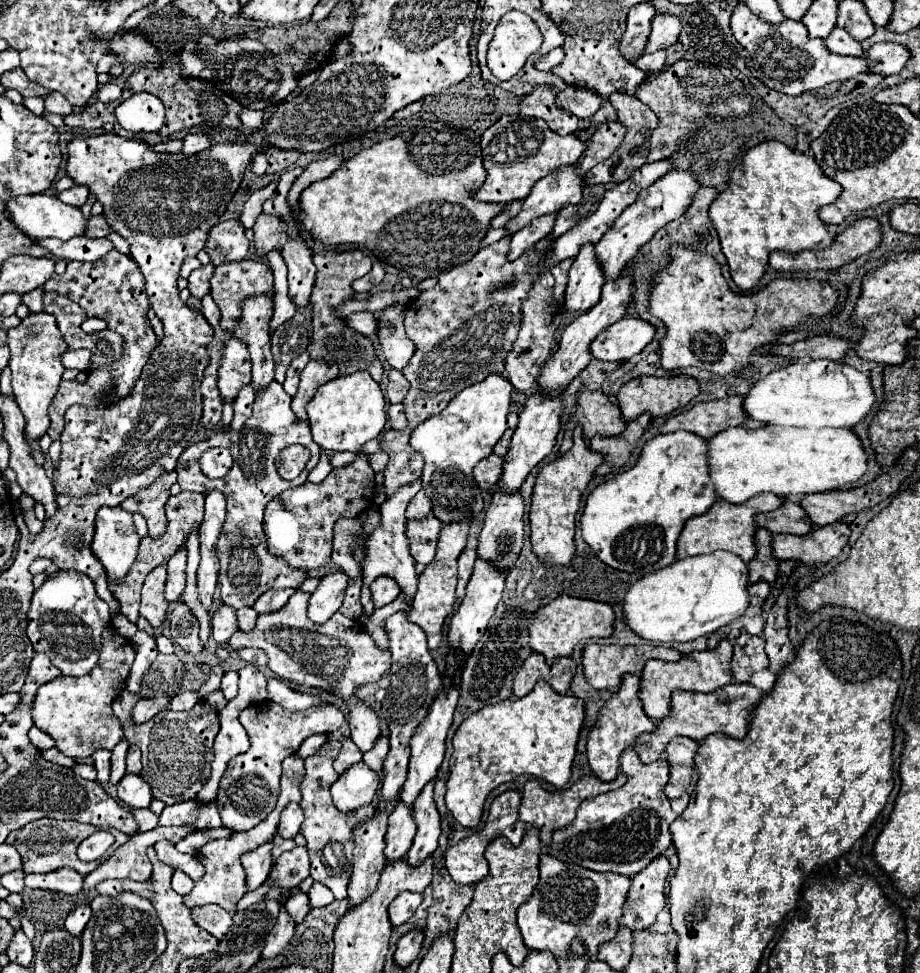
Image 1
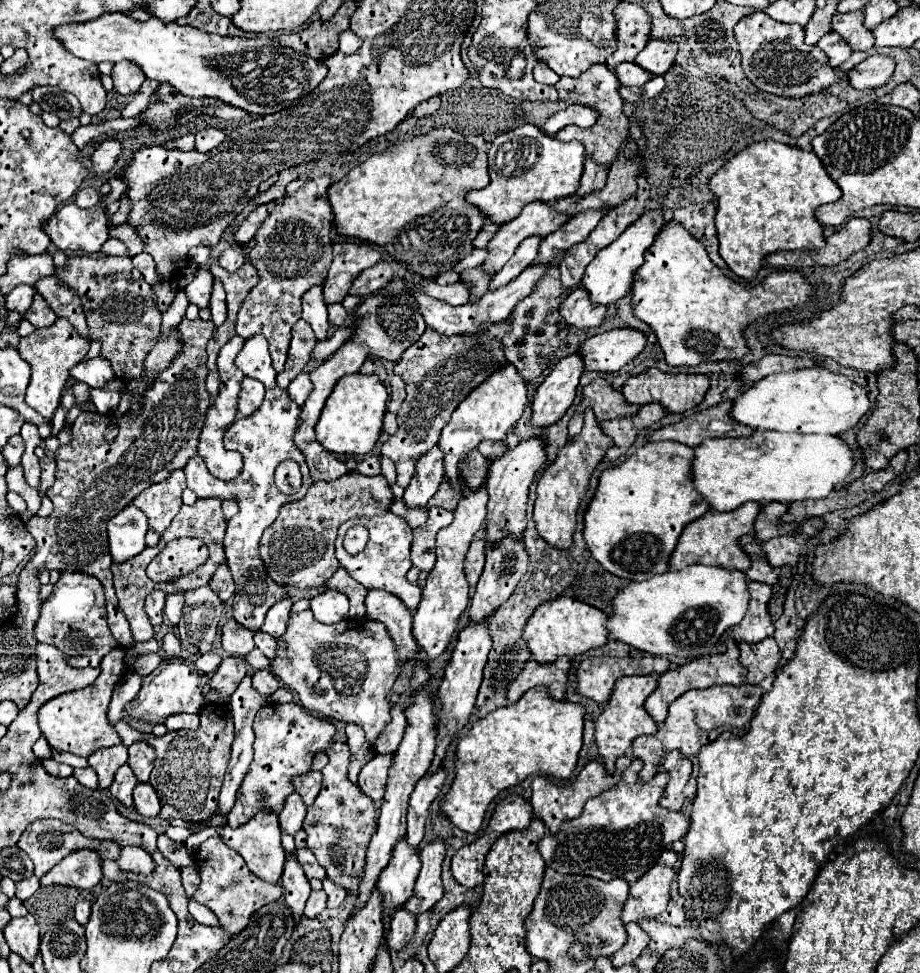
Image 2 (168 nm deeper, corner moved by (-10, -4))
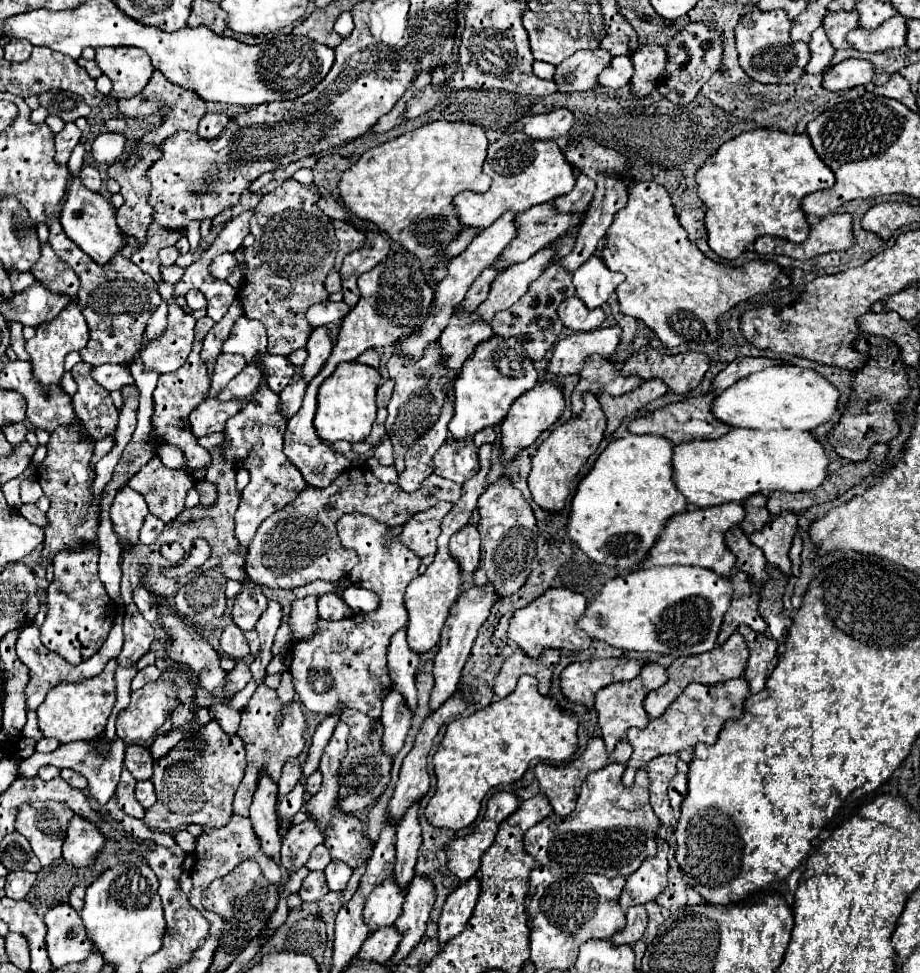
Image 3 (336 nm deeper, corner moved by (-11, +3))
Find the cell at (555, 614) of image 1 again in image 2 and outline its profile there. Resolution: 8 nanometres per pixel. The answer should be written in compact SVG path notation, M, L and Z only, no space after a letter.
M560 596L552 602L546 602L536 608L534 616L528 620L528 624L524 628L524 640L528 642L528 648L536 662L552 664L558 656L576 658L578 654L604 646L608 642L606 620L608 620L608 614L602 614L602 610L598 610L590 604L584 604L576 598Z

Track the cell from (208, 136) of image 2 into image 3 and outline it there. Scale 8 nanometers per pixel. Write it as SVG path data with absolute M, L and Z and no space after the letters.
M205 113L205 115L201 117L201 121L199 121L197 133L199 133L203 139L213 139L213 137L217 137L217 135L225 129L227 121L229 121L229 117L223 115L223 113Z

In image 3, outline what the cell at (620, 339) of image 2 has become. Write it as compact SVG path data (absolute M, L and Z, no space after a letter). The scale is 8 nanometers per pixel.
M617 325L607 329L573 333L555 345L547 371L551 375L575 375L583 369L587 355L599 353L603 357L611 357L619 345L619 337L621 329Z

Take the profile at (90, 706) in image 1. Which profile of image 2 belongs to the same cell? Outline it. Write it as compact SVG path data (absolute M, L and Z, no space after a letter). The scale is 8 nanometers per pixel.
M116 646L102 658L102 664L100 664L102 672L94 680L94 684L90 684L82 690L66 692L66 694L56 696L54 700L48 700L46 704L42 704L42 708L38 712L40 730L42 730L42 736L48 740L48 744L54 750L64 750L64 752L86 758L86 756L90 756L90 752L96 752L98 748L114 746L114 744L122 742L118 732L114 730L114 726L108 720L108 704L110 704L114 688L122 680L122 674L126 674L124 652L126 652L124 648Z

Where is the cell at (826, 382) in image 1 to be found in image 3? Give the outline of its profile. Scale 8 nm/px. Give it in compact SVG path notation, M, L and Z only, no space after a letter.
M775 365L759 373L751 373L725 391L719 391L711 405L711 411L715 417L719 417L719 421L731 427L811 431L829 421L837 409L837 399L839 391L813 369Z

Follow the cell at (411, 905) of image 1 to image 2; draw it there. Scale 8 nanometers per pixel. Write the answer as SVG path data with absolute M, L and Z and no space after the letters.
M400 908L390 922L390 932L386 936L386 944L390 950L400 950L402 946L406 946L412 938L416 930L416 916L410 916L410 912L406 912L404 908Z

